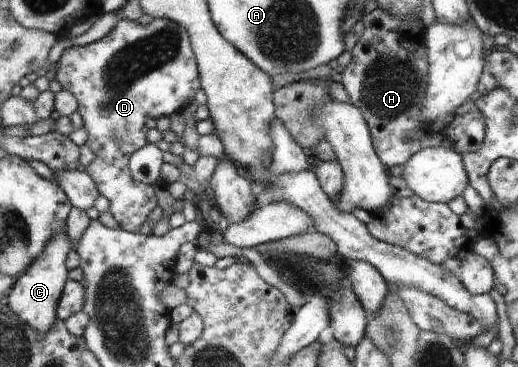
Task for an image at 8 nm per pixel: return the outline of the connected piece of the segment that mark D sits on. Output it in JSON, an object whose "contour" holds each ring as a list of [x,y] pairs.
{"contour":[[[157,18],[152,23],[143,25],[135,20],[121,20],[116,28],[113,28],[104,38],[97,40],[89,45],[85,46],[73,46],[64,51],[61,59],[58,62],[59,69],[57,73],[57,80],[61,83],[63,90],[70,91],[75,94],[75,97],[79,99],[79,113],[84,120],[84,128],[89,134],[87,139],[87,145],[94,151],[96,159],[86,167],[86,170],[93,176],[93,179],[99,185],[100,192],[110,201],[110,209],[112,215],[121,225],[121,228],[127,231],[138,233],[141,228],[151,219],[151,215],[155,215],[153,211],[159,207],[159,199],[157,199],[157,189],[147,185],[147,183],[141,183],[133,177],[130,163],[132,155],[143,149],[146,145],[151,144],[149,140],[149,128],[147,127],[147,117],[153,117],[159,119],[160,117],[173,117],[175,113],[181,113],[183,107],[185,107],[185,101],[193,99],[195,91],[199,89],[199,62],[196,60],[195,50],[192,44],[192,34],[188,29],[185,29],[184,25],[179,25],[176,21],[170,19]]]}

